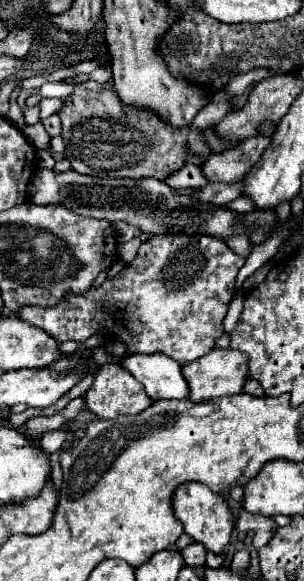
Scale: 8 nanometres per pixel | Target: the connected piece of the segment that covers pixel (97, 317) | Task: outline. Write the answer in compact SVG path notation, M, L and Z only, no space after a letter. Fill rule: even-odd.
M155 236L143 242L137 258L129 266L125 266L115 278L105 280L101 288L89 288L79 296L71 294L61 304L51 308L21 308L19 318L45 330L57 342L85 342L97 330L105 330L111 338L125 342L129 354L161 352L185 366L191 360L211 352L215 340L223 334L223 318L235 294L233 282L243 264L243 256L233 254L233 250L223 240L213 236Z

